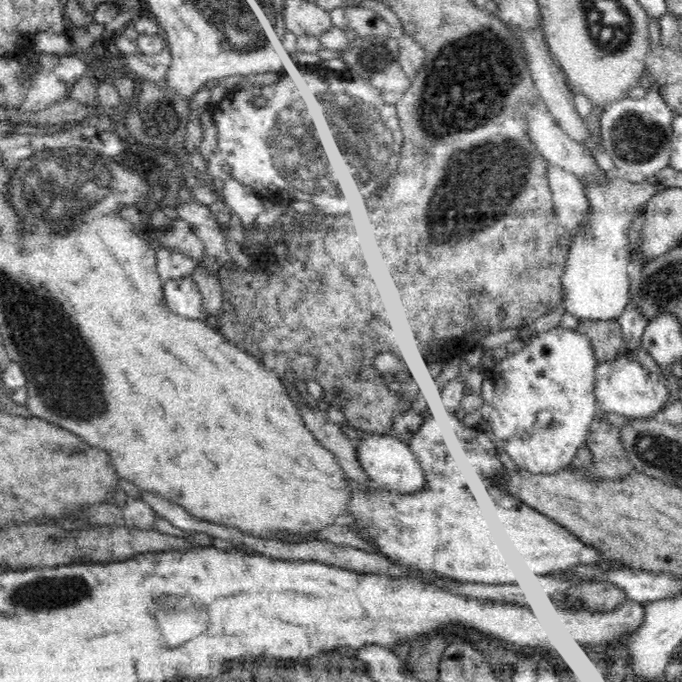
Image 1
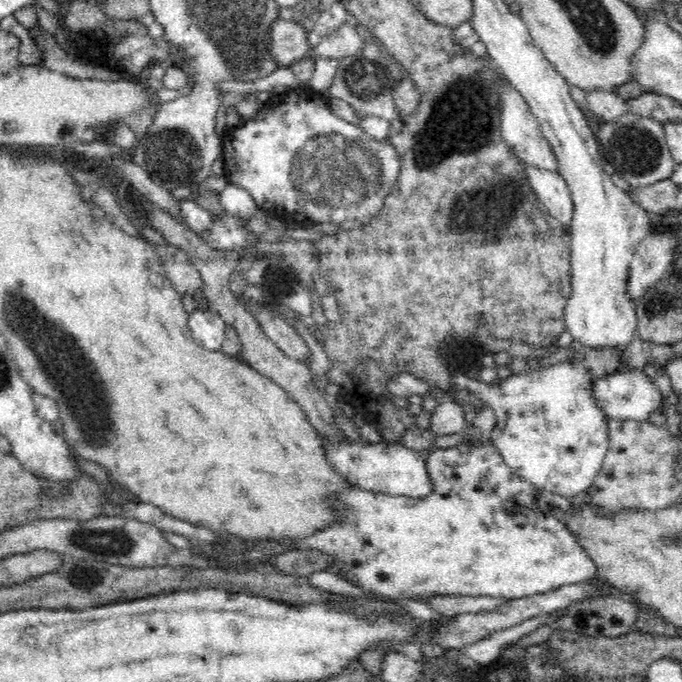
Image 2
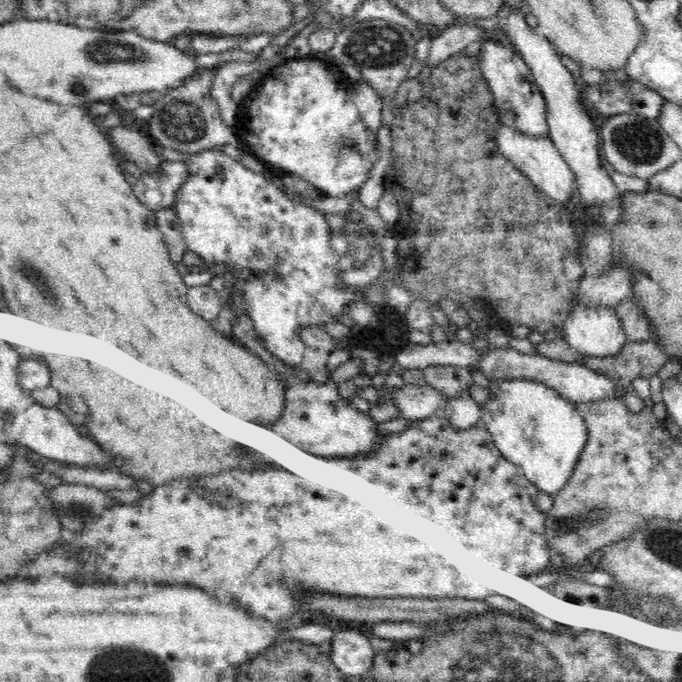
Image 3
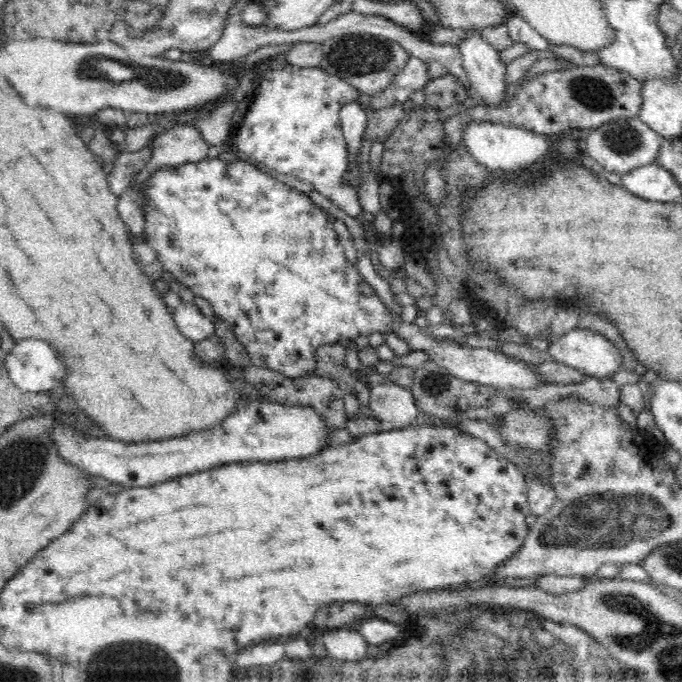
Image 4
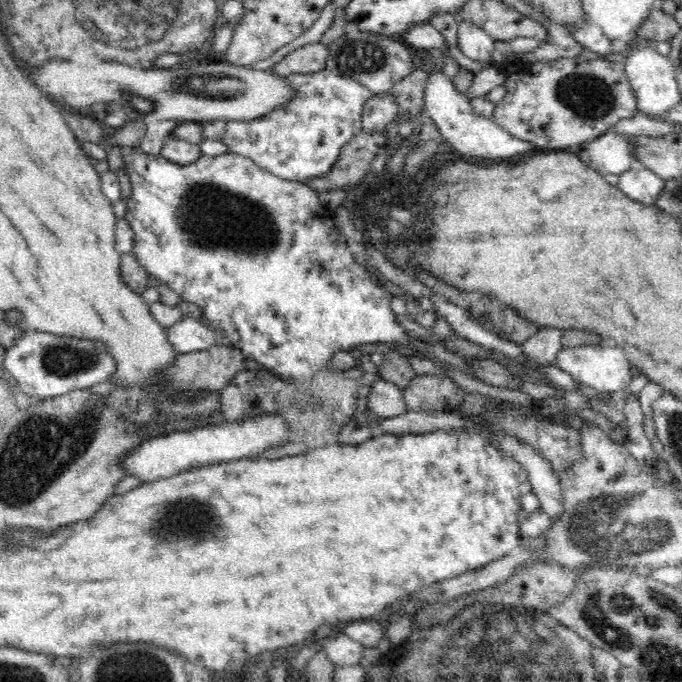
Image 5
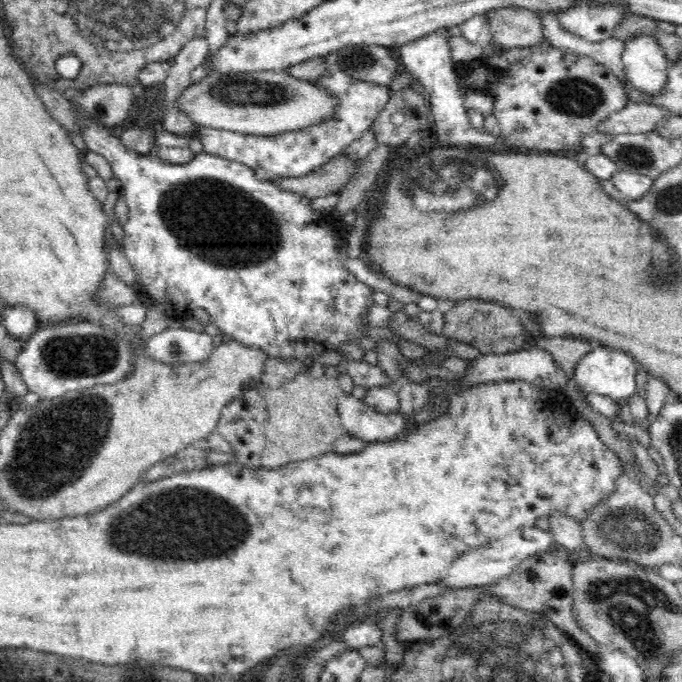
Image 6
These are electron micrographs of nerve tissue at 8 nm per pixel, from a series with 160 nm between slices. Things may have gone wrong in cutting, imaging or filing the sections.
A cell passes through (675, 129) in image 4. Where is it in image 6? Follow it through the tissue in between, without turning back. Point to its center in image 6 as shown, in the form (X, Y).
(644, 62)

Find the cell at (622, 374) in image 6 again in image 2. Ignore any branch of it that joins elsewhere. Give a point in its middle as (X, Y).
(607, 226)

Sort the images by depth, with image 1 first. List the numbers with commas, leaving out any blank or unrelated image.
1, 2, 3, 4, 5, 6

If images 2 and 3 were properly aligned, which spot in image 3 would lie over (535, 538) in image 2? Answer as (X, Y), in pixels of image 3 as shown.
(515, 520)

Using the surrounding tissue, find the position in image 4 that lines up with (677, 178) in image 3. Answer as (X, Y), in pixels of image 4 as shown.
(665, 176)

